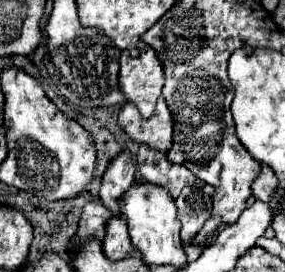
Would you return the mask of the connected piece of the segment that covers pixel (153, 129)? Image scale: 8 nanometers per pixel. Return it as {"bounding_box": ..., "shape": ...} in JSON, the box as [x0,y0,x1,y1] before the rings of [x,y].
{"bounding_box":[119,97,173,153],"shape":[[[163,97],[157,101],[157,109],[149,119],[143,119],[133,103],[125,103],[119,113],[119,125],[135,143],[145,143],[163,153],[173,145],[173,117]]]}

